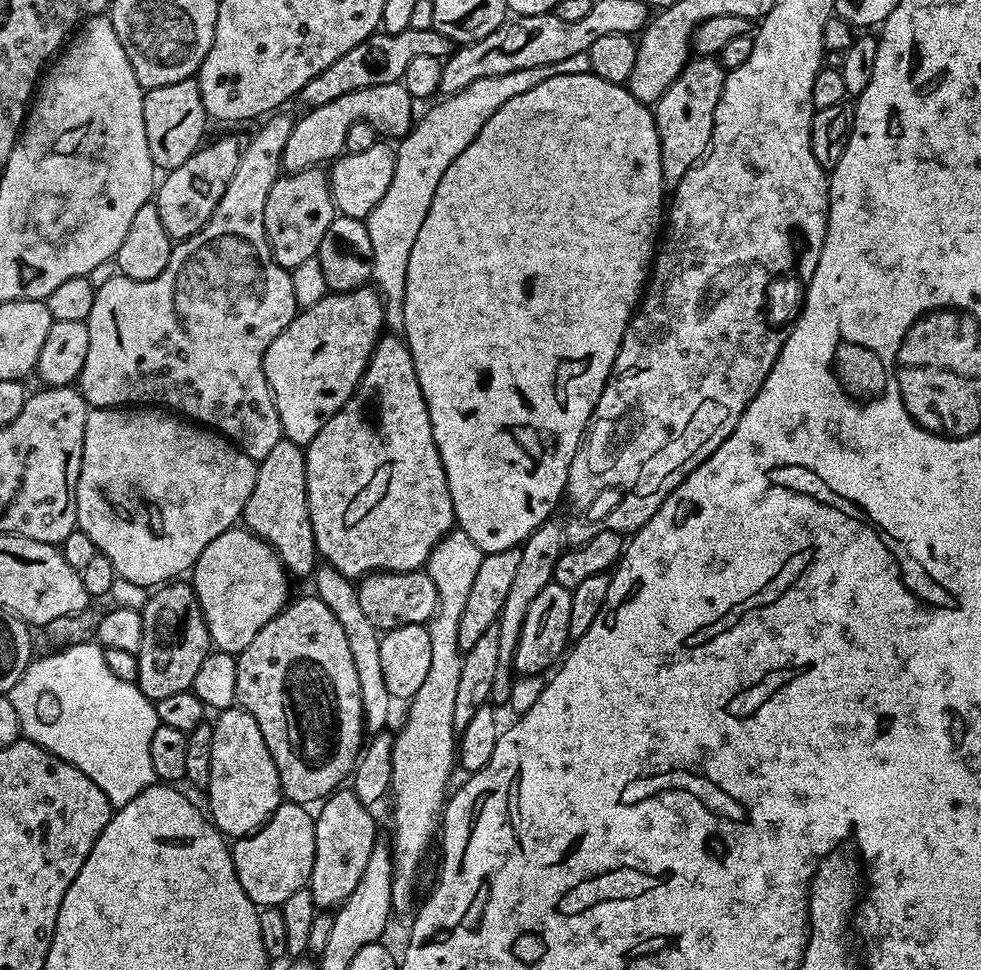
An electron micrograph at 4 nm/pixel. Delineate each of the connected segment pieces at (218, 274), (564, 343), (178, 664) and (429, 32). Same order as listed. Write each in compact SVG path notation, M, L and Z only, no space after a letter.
M284 114L269 115L263 121L264 129L253 140L247 141L242 154L242 162L238 162L238 170L234 170L234 178L230 178L230 182L226 186L226 194L222 194L218 206L214 206L214 214L208 219L206 226L202 226L202 230L198 230L198 234L173 243L170 262L166 262L166 270L162 270L162 274L158 274L158 278L131 280L117 274L111 276L101 288L96 290L94 306L90 306L90 314L86 321L90 330L90 350L86 350L86 366L82 366L82 374L78 381L78 391L83 394L84 400L92 408L159 406L161 409L171 410L189 421L207 426L209 429L219 432L220 435L228 437L237 448L243 450L251 460L257 462L264 460L266 454L270 454L270 450L274 450L274 446L278 446L278 442L282 439L280 419L268 379L264 373L264 355L270 342L274 342L274 338L278 338L278 334L282 334L282 330L286 330L286 326L290 326L290 322L296 317L298 311L294 298L296 285L292 279L292 273L289 269L281 266L277 260L272 259L272 248L268 245L268 236L264 232L266 198L270 194L270 186L274 186L274 182L282 175L280 167L282 150L286 146L286 138L290 138L290 130L294 123L293 117L280 115Z
M591 72L558 74L554 78L546 78L546 82L538 82L538 86L526 90L526 94L518 94L514 98L510 98L510 102L506 102L506 106L502 106L498 110L498 114L494 114L490 118L490 122L486 122L486 126L482 126L482 130L478 130L478 138L474 138L474 142L470 142L470 146L466 146L466 150L462 150L462 154L458 154L458 158L454 158L454 162L450 162L446 174L442 174L442 182L438 182L438 190L434 190L434 202L430 202L426 222L422 222L422 227L418 229L418 238L414 241L413 248L410 249L410 262L406 265L406 302L404 303L404 331L402 336L414 358L414 370L418 374L418 386L422 386L422 398L426 398L434 442L438 446L438 454L442 458L442 466L446 470L446 482L450 486L450 498L454 506L456 524L459 531L466 533L480 547L481 552L487 554L498 550L519 548L528 539L530 533L538 530L538 526L542 526L549 520L555 513L552 511L555 510L560 496L562 500L565 495L568 487L570 462L574 462L574 454L582 446L592 411L596 408L596 403L606 386L608 376L612 373L620 343L626 334L626 326L631 322L632 314L636 311L642 299L642 293L650 279L650 269L658 251L658 237L661 235L662 221L665 216L666 189L662 178L660 139L658 138L653 109L638 98L634 98L634 94L628 91L625 85L606 82L602 78L593 76Z
M169 582L159 585L149 595L140 617L142 646L136 657L139 695L155 702L169 694L189 691L194 674L198 674L210 651L208 627L191 583Z
M407 28L398 34L390 34L377 30L367 36L354 50L346 50L338 62L330 62L322 74L310 78L306 86L302 86L298 100L304 103L305 109L326 106L326 102L334 102L334 98L342 98L342 94L350 94L350 90L366 90L366 86L382 86L403 81L406 66L410 66L413 58L447 58L452 55L454 45L450 38L438 34L433 28L414 30Z

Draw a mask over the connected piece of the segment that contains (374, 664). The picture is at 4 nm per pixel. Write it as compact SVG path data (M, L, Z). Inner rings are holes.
M321 563L314 573L316 580L315 595L319 596L326 606L330 606L330 614L338 618L342 630L346 633L346 643L350 645L350 654L354 657L354 670L358 673L358 686L362 694L362 710L364 711L364 727L369 733L385 731L388 715L392 712L394 701L386 690L386 681L382 678L382 654L380 653L381 633L366 618L362 605L358 602L357 585L348 577L338 574L329 564Z

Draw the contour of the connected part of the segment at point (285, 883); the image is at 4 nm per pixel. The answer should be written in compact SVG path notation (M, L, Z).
M281 802L255 832L237 840L240 841L233 843L231 849L238 882L260 908L282 906L297 888L309 887L314 870L316 821L305 805Z

